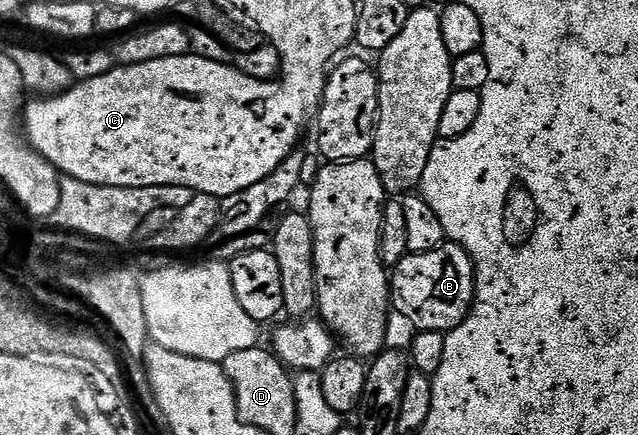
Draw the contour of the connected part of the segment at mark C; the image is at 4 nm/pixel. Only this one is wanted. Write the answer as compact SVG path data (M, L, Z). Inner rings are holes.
M170 57L153 59L149 63L119 65L105 75L97 75L97 79L80 81L48 97L36 96L36 101L28 100L22 106L21 129L26 144L58 169L64 178L72 177L81 183L101 187L136 189L176 185L222 199L245 191L245 187L253 187L253 183L261 183L261 179L273 175L273 171L296 152L298 145L295 144L302 139L303 128L310 121L312 124L318 114L332 65L332 61L323 61L323 65L307 65L307 61L299 61L299 65L281 65L276 80L259 85L259 125L255 125L255 121L235 121L235 117L239 117L235 97L231 97L231 105L211 105L211 81L215 81L215 73L219 73L223 85L227 85L227 81L231 81L231 85L243 85L249 75L234 65L217 63L213 59L175 61Z

